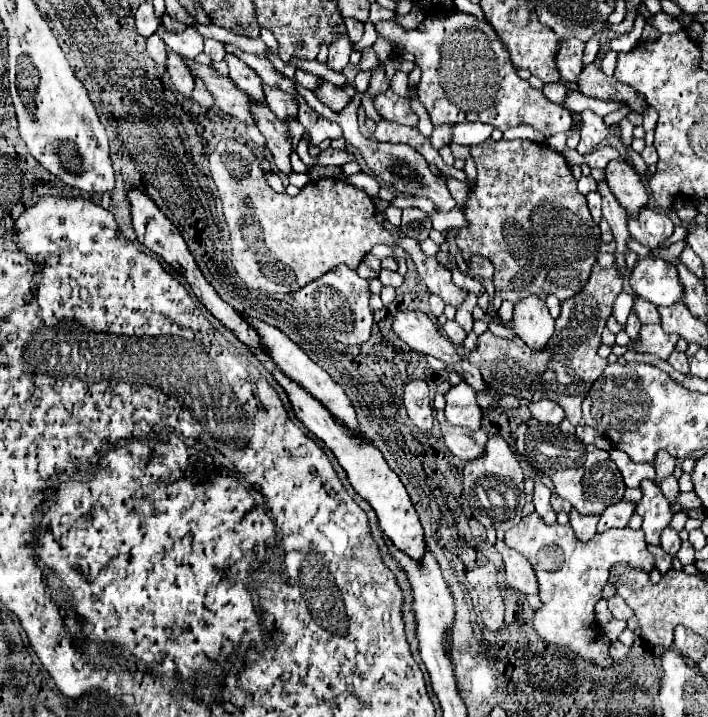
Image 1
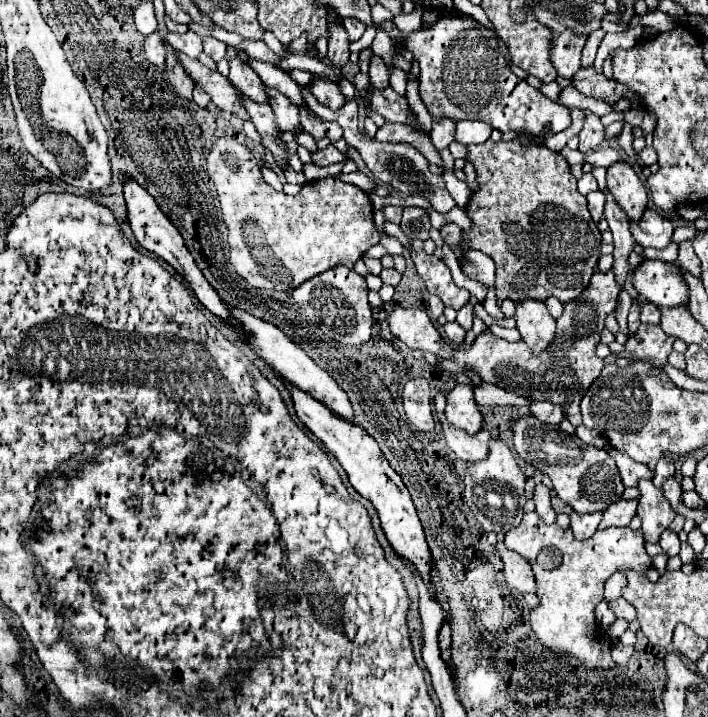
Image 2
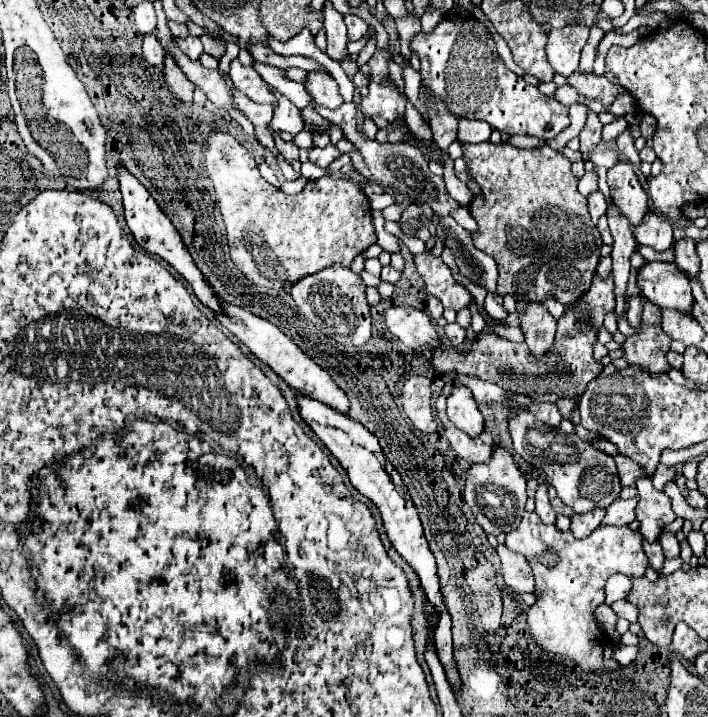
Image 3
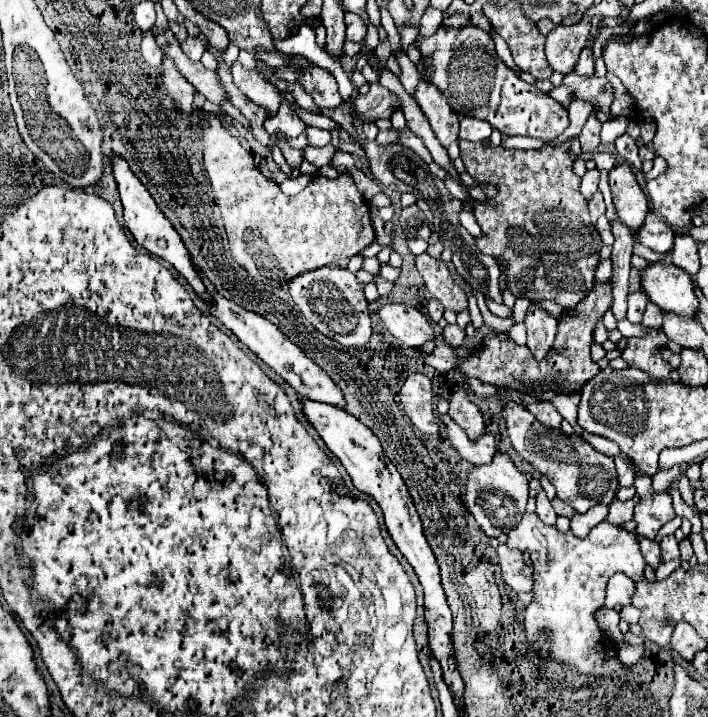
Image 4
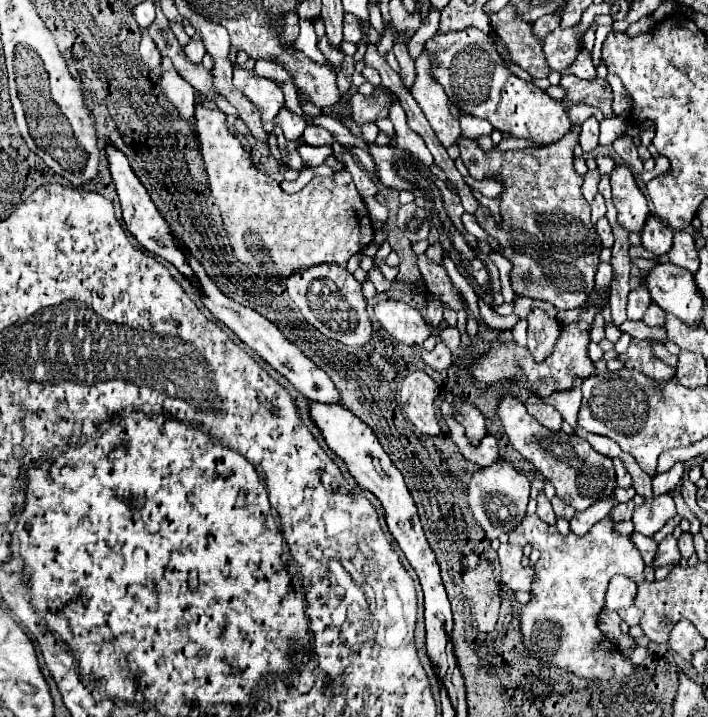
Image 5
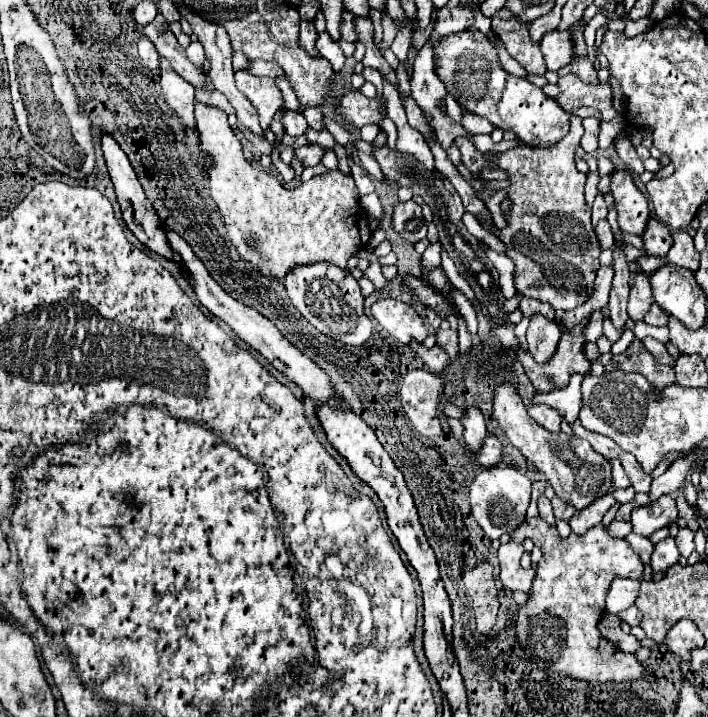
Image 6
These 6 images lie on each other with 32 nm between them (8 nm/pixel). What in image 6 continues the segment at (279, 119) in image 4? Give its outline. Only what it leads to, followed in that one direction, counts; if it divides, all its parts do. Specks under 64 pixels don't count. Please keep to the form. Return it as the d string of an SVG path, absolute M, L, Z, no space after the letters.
M292 110L286 112L282 124L284 124L284 128L286 128L286 132L288 132L290 136L302 136L302 134L306 134L306 130L308 130L308 122L306 122L304 114L292 112Z

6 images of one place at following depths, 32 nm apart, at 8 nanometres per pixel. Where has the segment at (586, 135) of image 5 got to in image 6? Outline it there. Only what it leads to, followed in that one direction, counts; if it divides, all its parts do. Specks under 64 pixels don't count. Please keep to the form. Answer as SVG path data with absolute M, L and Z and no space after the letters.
M584 118L584 136L582 136L582 148L584 152L594 152L598 148L598 120L596 118Z

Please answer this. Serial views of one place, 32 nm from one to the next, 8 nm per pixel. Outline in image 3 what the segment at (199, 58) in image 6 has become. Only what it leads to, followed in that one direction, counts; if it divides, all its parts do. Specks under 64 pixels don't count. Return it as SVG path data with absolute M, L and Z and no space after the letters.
M186 36L184 40L178 40L178 46L190 60L198 60L202 54L202 42L196 36Z

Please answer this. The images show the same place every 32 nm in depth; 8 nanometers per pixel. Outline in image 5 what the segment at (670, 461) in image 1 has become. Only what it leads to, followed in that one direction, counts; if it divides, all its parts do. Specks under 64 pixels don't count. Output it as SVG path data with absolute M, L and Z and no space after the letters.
M676 462L668 472L662 472L658 476L654 476L654 480L652 480L652 492L654 492L654 496L660 496L664 492L672 494L682 484L684 474L686 474L684 462Z

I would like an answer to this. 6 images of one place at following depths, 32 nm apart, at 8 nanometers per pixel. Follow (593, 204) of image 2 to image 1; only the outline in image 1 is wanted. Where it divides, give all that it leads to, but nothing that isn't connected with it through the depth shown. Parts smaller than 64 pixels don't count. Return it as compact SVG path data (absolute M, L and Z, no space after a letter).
M588 192L586 200L588 200L588 208L590 208L594 222L598 224L602 220L602 196L598 192Z

